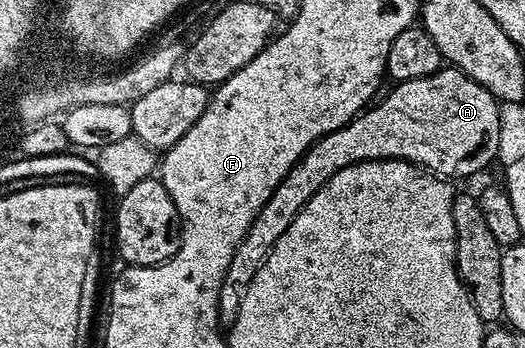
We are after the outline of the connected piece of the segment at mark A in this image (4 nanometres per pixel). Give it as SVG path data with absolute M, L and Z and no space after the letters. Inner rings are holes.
M446 65L431 76L398 82L392 88L394 90L385 99L382 97L343 128L314 142L307 153L289 169L287 176L283 176L275 192L271 192L267 204L259 208L255 220L251 220L251 228L247 228L247 236L239 240L235 248L235 256L231 256L231 264L227 264L227 272L219 288L217 316L222 327L232 327L239 312L239 304L247 292L247 284L251 284L255 272L259 272L263 260L271 252L279 236L283 236L283 232L291 228L291 220L295 220L295 216L304 208L307 200L311 200L311 196L315 196L315 192L319 192L319 188L326 186L343 168L366 160L400 160L412 162L413 165L420 166L421 169L446 180L454 180L453 178L469 178L472 174L479 173L484 166L492 164L493 157L501 146L503 132L499 128L498 100L491 92L487 92L487 88L483 88L483 84L475 84L475 80L468 78L456 66Z

